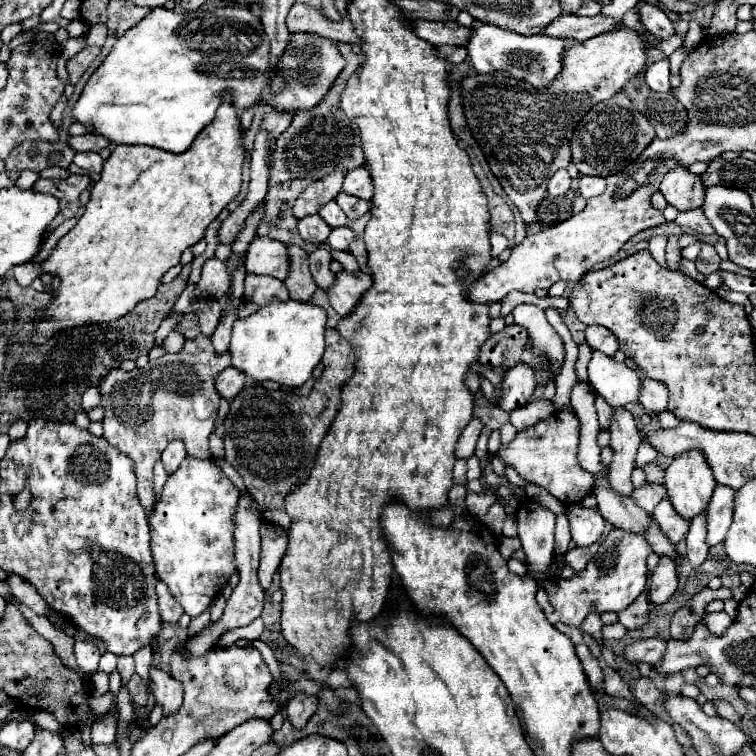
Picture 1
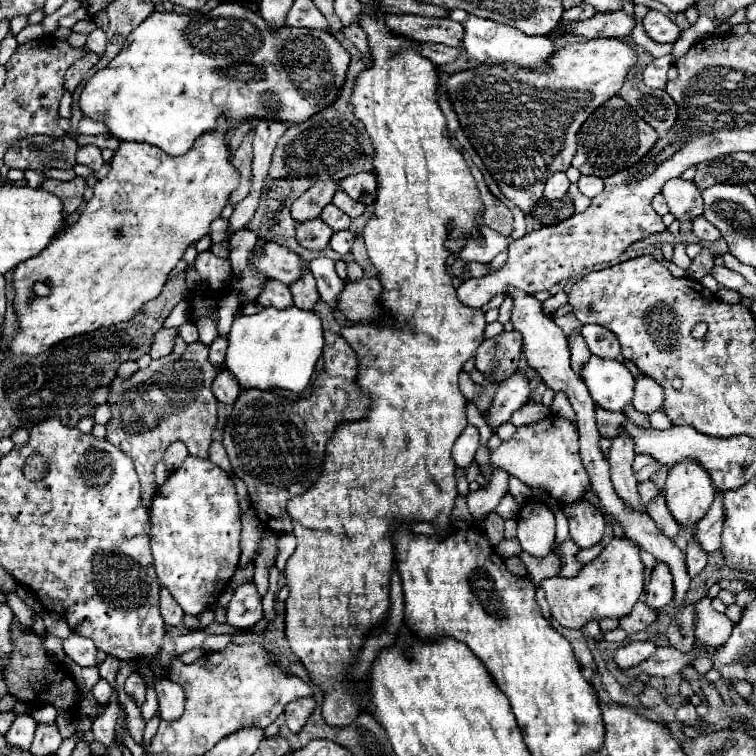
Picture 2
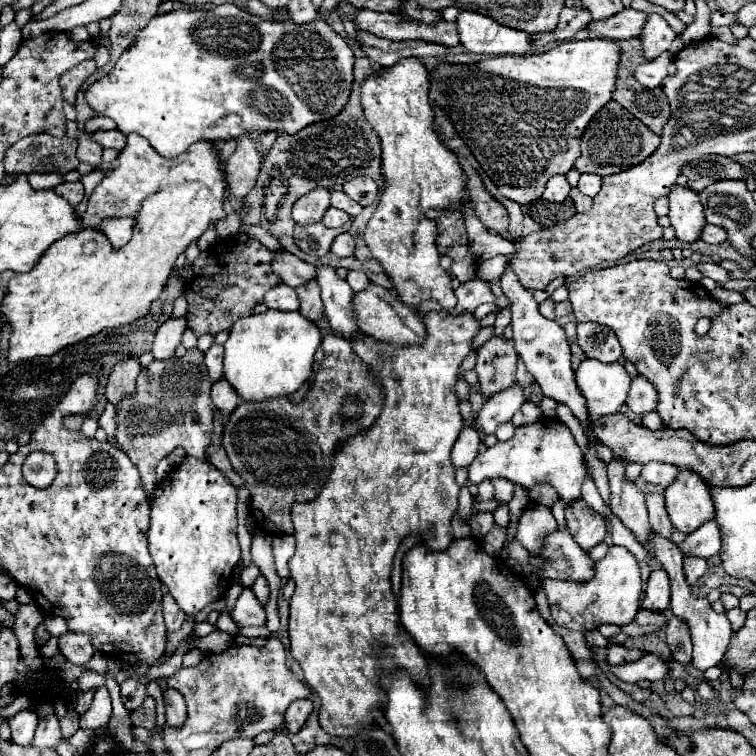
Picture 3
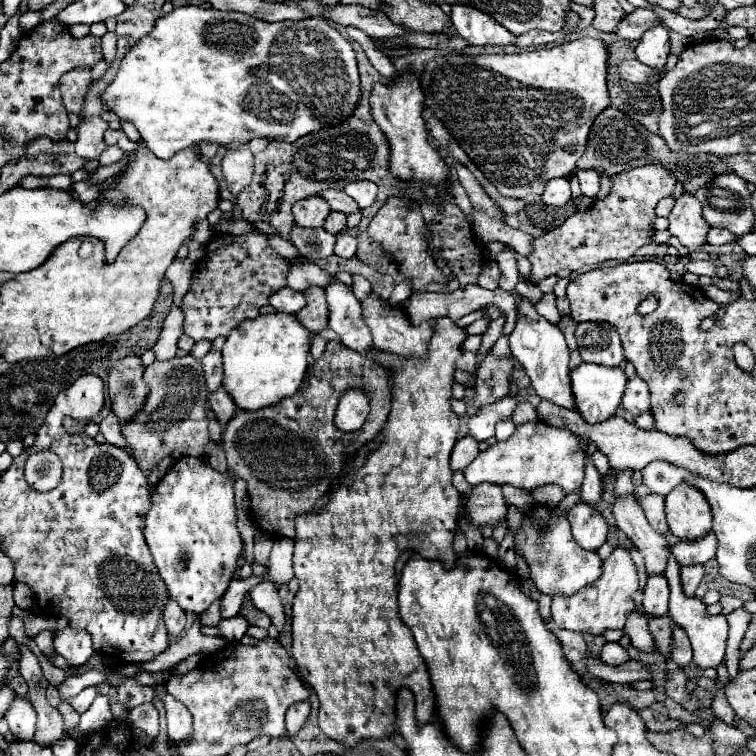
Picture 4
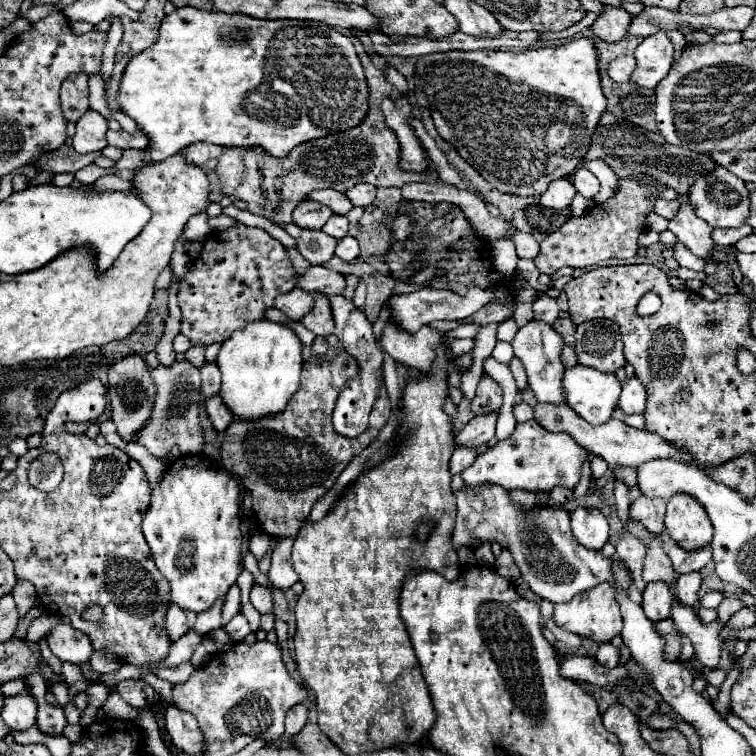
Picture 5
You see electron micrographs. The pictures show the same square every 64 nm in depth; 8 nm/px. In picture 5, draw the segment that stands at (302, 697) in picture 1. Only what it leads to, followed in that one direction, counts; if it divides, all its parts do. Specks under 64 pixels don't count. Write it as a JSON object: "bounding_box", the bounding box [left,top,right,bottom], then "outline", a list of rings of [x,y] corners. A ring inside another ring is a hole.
{"bounding_box":[286,704,308,736],"outline":[[[298,704],[298,706],[290,708],[288,714],[286,714],[286,734],[296,736],[304,728],[306,716],[308,716],[308,708],[304,704]]]}

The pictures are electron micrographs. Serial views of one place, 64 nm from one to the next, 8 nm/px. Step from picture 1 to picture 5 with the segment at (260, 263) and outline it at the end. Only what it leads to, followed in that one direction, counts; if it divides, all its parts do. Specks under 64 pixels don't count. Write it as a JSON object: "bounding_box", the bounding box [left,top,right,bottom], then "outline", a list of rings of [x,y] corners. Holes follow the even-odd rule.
{"bounding_box":[296,266,346,296],"outline":[[[312,266],[312,268],[308,268],[308,272],[304,276],[298,276],[296,286],[306,292],[320,290],[328,296],[336,296],[336,294],[344,292],[346,278],[344,278],[344,274],[338,274],[324,266]]]}

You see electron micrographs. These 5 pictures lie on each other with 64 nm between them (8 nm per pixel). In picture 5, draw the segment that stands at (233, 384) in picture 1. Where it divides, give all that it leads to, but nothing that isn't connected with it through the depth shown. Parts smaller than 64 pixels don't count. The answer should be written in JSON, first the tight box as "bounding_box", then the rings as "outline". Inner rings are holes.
{"bounding_box":[206,396,234,432],"outline":[[[214,396],[206,402],[206,412],[208,412],[208,418],[212,422],[212,428],[216,432],[224,432],[228,428],[228,424],[234,420],[230,416],[230,410],[222,404],[222,400],[218,400],[220,396]]]}

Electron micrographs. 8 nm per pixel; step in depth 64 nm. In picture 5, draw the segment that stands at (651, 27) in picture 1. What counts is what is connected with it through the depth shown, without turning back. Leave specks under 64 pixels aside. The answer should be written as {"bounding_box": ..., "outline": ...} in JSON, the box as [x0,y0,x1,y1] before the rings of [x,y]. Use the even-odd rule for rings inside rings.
{"bounding_box":[630,32,674,90],"outline":[[[658,32],[644,38],[644,42],[634,50],[634,58],[636,72],[632,72],[630,82],[654,90],[674,62],[674,46],[664,32]]]}

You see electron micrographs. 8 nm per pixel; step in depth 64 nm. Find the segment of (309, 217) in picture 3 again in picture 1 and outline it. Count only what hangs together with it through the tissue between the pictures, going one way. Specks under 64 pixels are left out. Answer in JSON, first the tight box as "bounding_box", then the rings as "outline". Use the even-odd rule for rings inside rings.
{"bounding_box":[292,172,344,218],"outline":[[[334,172],[314,184],[310,184],[294,202],[292,214],[296,214],[296,218],[304,218],[304,216],[312,216],[318,214],[318,210],[334,200],[338,196],[338,192],[342,190],[342,180],[344,180],[344,172]]]}

